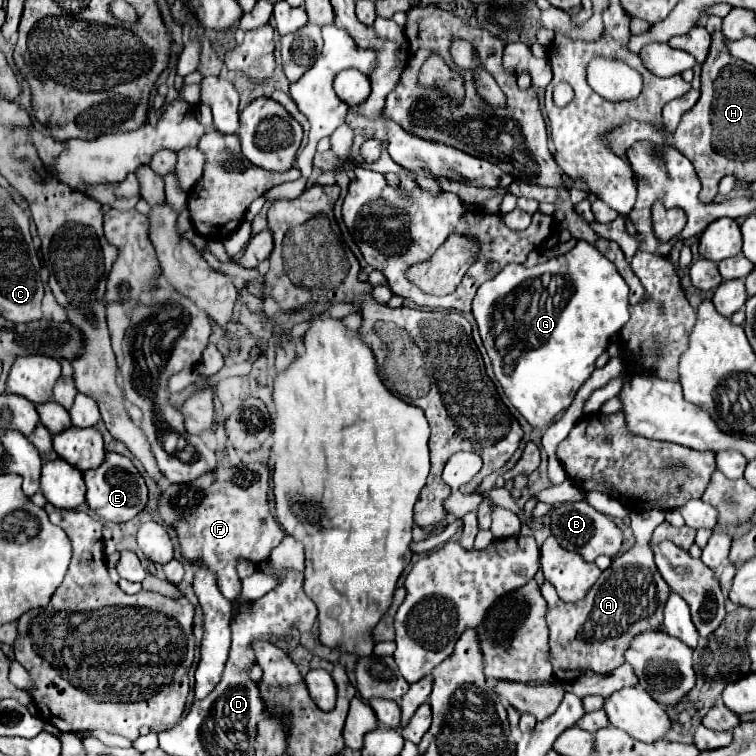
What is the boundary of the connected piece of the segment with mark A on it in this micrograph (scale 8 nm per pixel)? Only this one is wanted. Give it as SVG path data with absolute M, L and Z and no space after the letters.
M649 510L649 512L631 512L631 526L633 534L637 538L637 544L627 550L623 556L613 558L611 566L603 570L597 584L591 586L587 596L579 602L563 602L551 582L543 582L541 594L549 608L547 608L547 626L549 626L549 642L551 642L551 664L553 672L565 672L565 682L573 682L573 678L579 678L583 672L593 670L599 674L609 674L611 670L619 668L625 662L625 650L629 648L631 640L647 630L663 630L663 608L669 598L669 586L661 578L655 560L653 550L649 546L651 532L657 524L665 520L663 510Z

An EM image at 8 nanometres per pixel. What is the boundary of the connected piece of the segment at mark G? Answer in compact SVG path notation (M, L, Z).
M579 240L567 254L551 258L535 268L509 264L493 280L481 284L473 300L473 316L483 346L493 362L495 376L509 402L531 426L547 426L555 414L567 410L577 390L595 370L595 360L607 350L609 340L629 320L629 286L595 246Z

